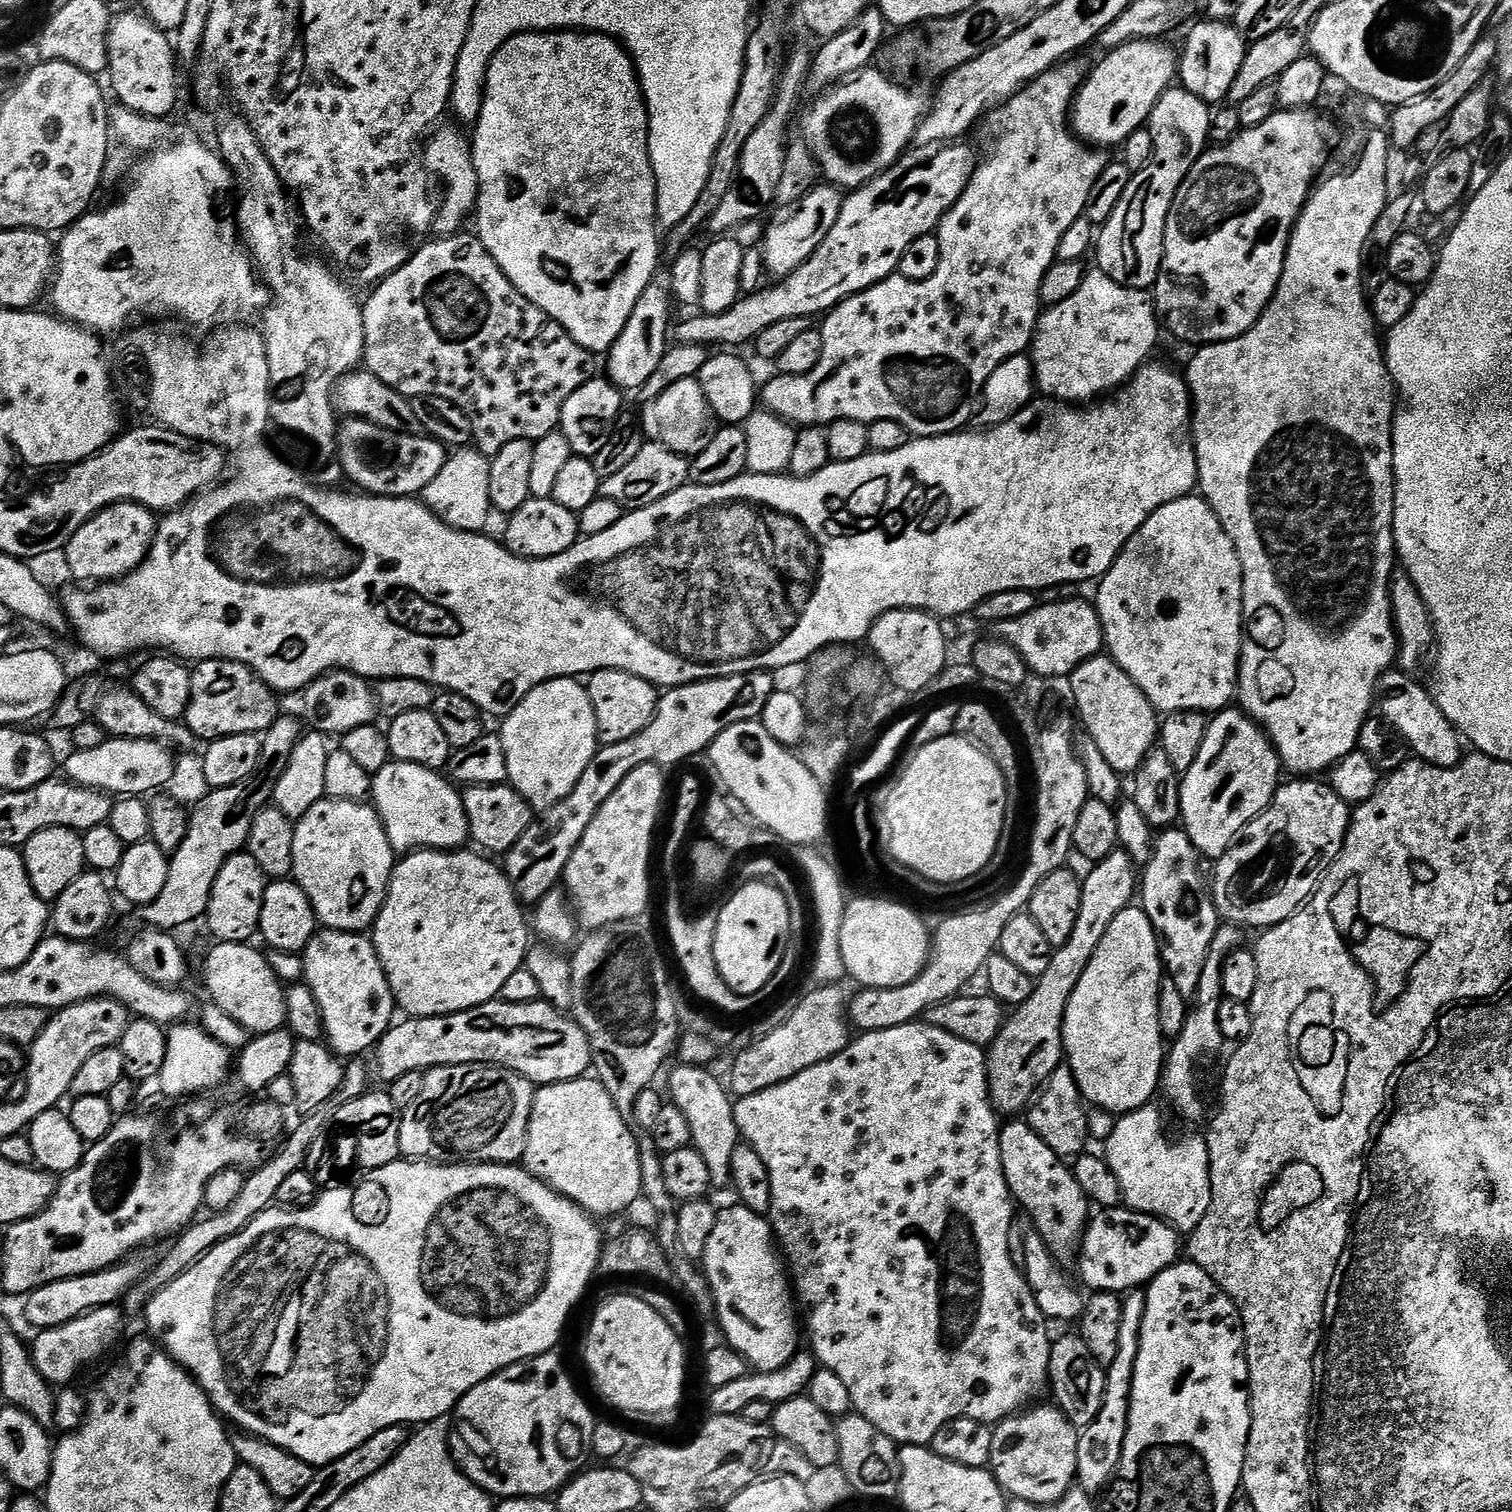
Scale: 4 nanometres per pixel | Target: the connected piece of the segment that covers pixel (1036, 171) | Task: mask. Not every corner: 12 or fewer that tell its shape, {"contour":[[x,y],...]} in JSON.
{"contour":[[1044,72],[940,219],[930,278],[823,317],[793,426],[959,432],[1027,353],[1110,162]]}

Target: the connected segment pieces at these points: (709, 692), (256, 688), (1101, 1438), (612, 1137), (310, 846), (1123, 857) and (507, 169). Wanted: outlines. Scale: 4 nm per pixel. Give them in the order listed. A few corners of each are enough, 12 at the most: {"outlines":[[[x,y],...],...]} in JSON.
{"outlines":[[[747,672],[669,688],[646,730],[597,747],[503,857],[517,898],[558,887],[586,826],[638,766],[707,753],[778,684]],[[236,660],[192,668],[186,723],[197,741],[263,734],[277,693]],[[1147,1295],[1123,1297],[1102,1410],[1078,1438],[1079,1487],[1116,1478],[1130,1422]],[[599,1079],[535,1089],[522,1164],[589,1216],[642,1196]],[[325,798],[295,825],[317,921],[371,929],[398,863],[375,807]],[[1115,850],[1082,880],[1074,934],[1004,1021],[1049,1080],[1065,1059],[1067,1004],[1110,922],[1138,865]],[[519,32],[475,235],[593,354],[657,275],[648,107],[603,32]]]}

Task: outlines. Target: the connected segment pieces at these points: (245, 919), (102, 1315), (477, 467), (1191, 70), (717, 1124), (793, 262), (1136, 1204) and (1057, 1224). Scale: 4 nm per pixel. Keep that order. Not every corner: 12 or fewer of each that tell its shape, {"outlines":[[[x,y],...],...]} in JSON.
{"outlines":[[[247,850],[218,870],[206,913],[213,941],[260,930],[270,880]],[[99,1308],[35,1333],[34,1366],[68,1386],[116,1344],[126,1316]],[[475,446],[449,455],[424,505],[463,532],[494,516],[491,459]],[[1231,23],[1187,29],[1178,80],[1209,106],[1228,100],[1249,45]],[[681,1063],[667,1095],[690,1122],[713,1185],[732,1179],[742,1140],[733,1097],[707,1067]],[[815,185],[788,217],[772,223],[767,271],[787,278],[825,241],[845,202]],[[1149,1104],[1104,1157],[1127,1207],[1191,1234],[1212,1201],[1208,1141],[1170,1142]],[[1023,1119],[1000,1129],[1013,1201],[1061,1262],[1090,1219],[1076,1173]]]}

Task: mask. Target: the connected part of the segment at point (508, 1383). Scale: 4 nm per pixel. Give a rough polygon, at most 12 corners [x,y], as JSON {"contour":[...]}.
{"contour":[[550,1351],[474,1386],[452,1459],[493,1497],[551,1497],[598,1416]]}

